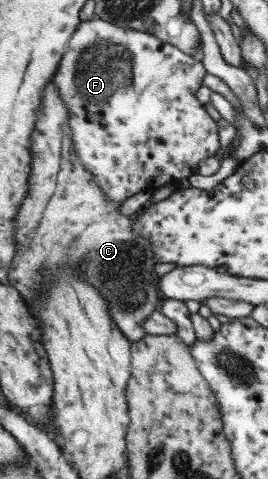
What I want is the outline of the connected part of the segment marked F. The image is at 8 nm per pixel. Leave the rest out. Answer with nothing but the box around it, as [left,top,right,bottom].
[54,16,220,204]

